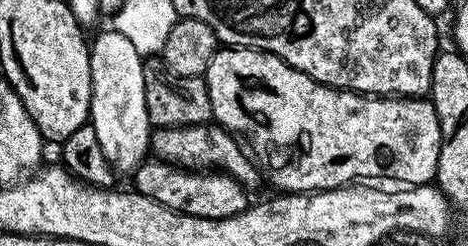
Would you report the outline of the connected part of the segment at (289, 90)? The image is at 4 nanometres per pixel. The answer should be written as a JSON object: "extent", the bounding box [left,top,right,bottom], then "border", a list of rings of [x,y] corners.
{"extent":[202,48,440,194],"border":[[[220,48],[210,60],[208,71],[202,75],[208,84],[210,92],[210,108],[217,126],[223,126],[229,134],[241,136],[245,134],[260,150],[272,150],[275,146],[300,145],[300,155],[276,166],[272,170],[272,182],[277,191],[285,194],[310,194],[314,190],[333,190],[339,186],[355,183],[357,180],[380,180],[376,178],[393,178],[393,183],[404,186],[426,186],[435,179],[438,168],[438,156],[440,155],[440,121],[438,112],[434,112],[434,104],[427,98],[402,98],[399,96],[369,96],[358,94],[354,90],[335,90],[332,86],[323,86],[310,76],[298,72],[290,64],[286,64],[278,56],[268,54],[264,50],[250,50],[247,48]]]}

